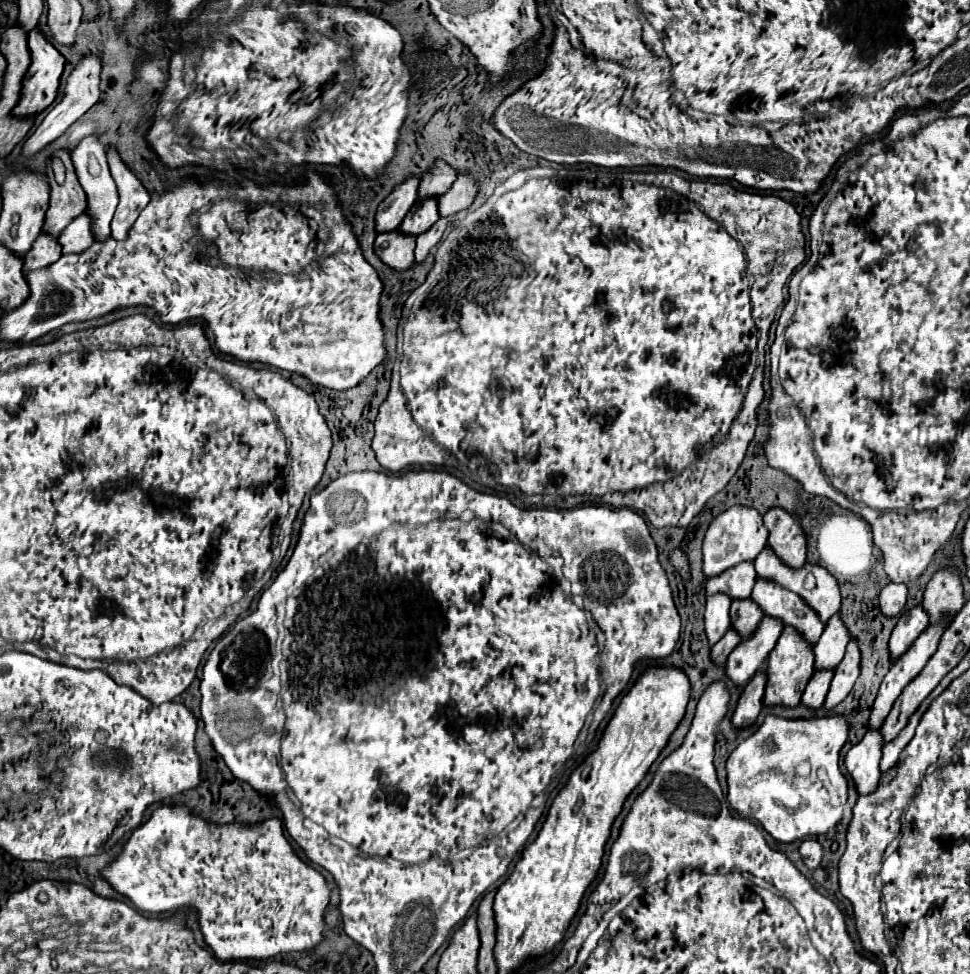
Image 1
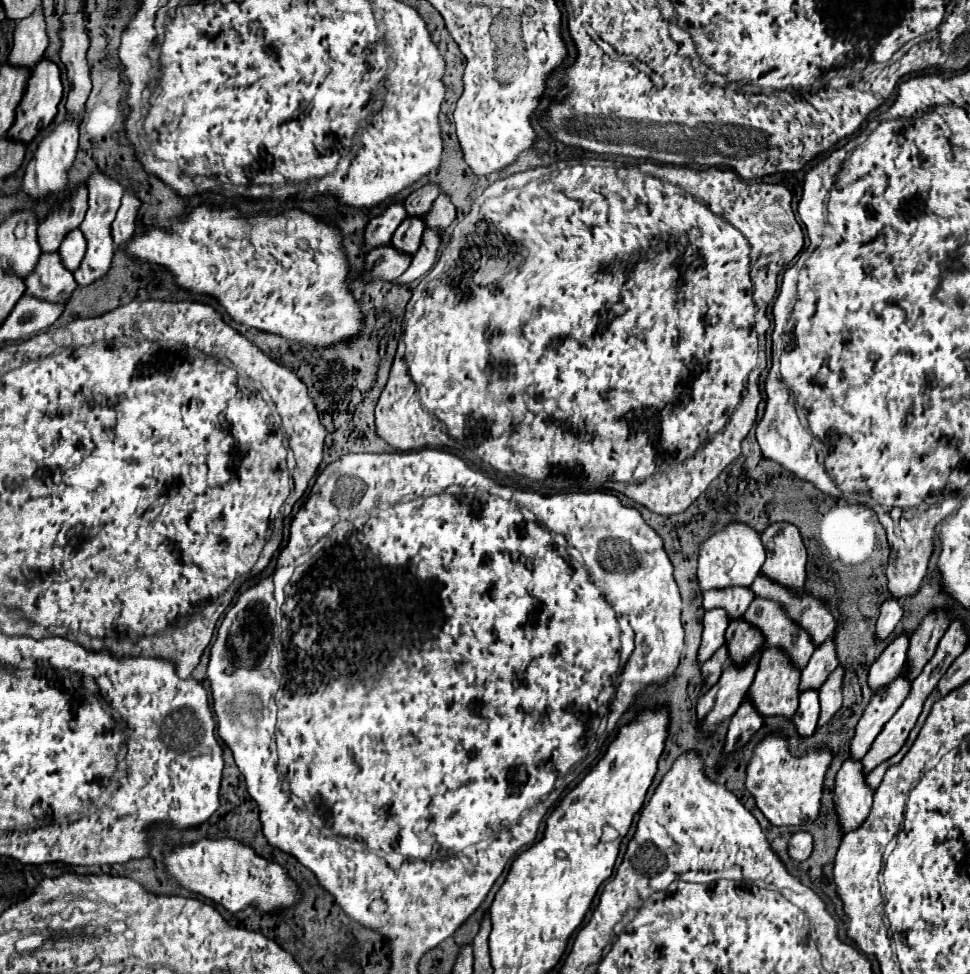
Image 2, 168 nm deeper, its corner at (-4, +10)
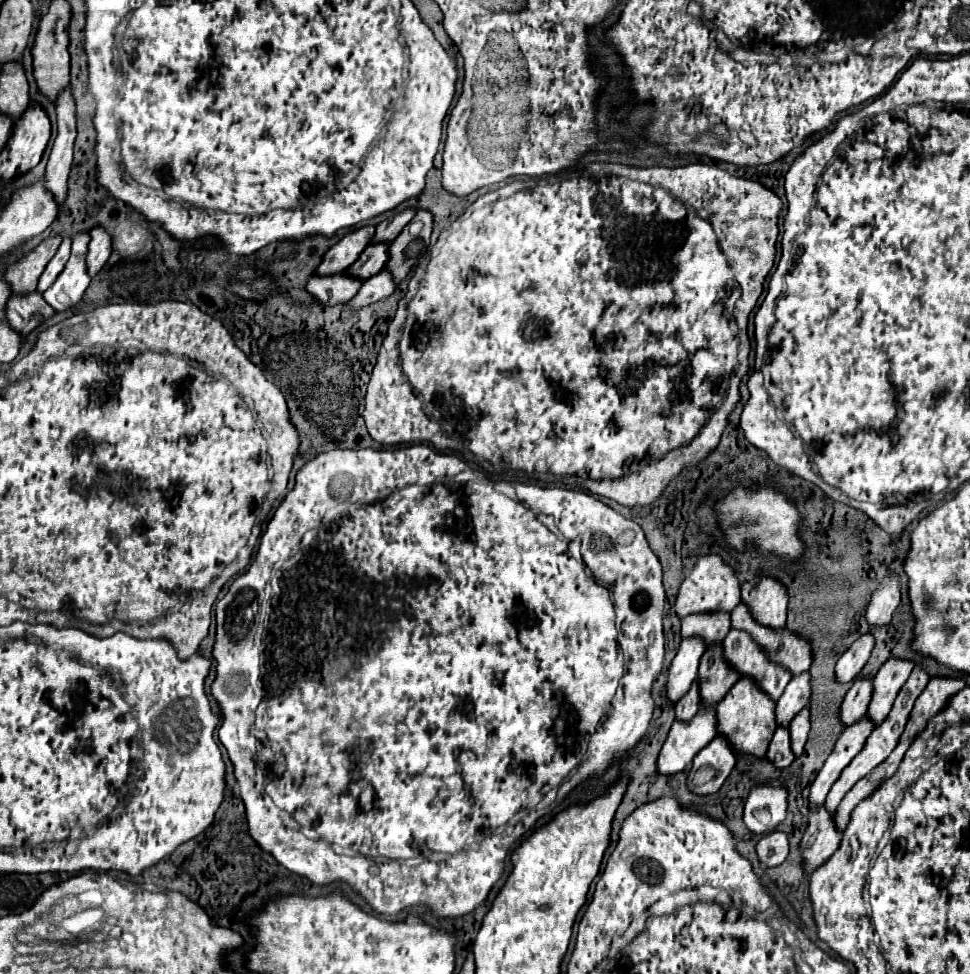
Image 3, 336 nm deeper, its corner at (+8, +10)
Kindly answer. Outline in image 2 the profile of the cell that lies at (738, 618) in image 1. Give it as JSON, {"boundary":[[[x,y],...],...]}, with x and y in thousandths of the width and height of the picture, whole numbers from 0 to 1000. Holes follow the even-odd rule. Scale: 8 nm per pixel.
{"boundary":[[[753,637],[748,647],[748,663],[757,682],[767,682],[779,667],[784,667],[784,649],[771,645],[765,637]]]}

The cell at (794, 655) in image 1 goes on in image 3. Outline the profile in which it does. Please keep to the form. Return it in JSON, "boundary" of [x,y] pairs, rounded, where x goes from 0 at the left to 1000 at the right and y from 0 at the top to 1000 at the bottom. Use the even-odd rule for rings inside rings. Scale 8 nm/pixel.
{"boundary":[[[763,696],[753,710],[746,715],[746,719],[738,725],[738,749],[742,756],[751,758],[751,766],[757,774],[771,774],[779,778],[788,778],[792,764],[800,752],[798,741],[798,721],[779,706],[775,696]]]}

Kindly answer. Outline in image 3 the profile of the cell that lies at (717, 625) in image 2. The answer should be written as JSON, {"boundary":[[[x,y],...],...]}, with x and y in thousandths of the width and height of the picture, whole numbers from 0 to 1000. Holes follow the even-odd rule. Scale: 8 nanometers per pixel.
{"boundary":[[[720,653],[703,657],[697,674],[689,684],[687,715],[693,723],[697,723],[701,715],[709,710],[709,704],[713,704],[713,700],[718,698],[718,686],[724,671],[726,671],[726,659]]]}

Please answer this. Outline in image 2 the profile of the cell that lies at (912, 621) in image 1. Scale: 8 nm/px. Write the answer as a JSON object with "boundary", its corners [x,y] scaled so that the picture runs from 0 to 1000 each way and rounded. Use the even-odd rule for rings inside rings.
{"boundary":[[[936,651],[924,653],[909,674],[899,682],[897,692],[895,692],[895,702],[899,708],[907,708],[909,704],[918,702],[930,688],[932,684],[932,669],[936,669]]]}

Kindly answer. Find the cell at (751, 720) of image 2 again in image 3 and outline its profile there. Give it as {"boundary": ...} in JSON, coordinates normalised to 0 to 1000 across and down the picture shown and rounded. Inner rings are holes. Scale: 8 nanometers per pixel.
{"boundary":[[[738,756],[724,772],[718,774],[713,789],[709,791],[707,807],[713,815],[730,817],[738,815],[759,784],[757,772],[751,768],[748,758]]]}

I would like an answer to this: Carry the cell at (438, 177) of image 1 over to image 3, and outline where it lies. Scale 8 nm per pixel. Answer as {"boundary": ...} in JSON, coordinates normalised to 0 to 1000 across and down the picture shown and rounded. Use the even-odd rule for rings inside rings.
{"boundary":[[[416,216],[416,218],[406,220],[406,224],[400,224],[400,226],[392,228],[392,230],[388,232],[388,238],[386,238],[381,251],[404,248],[404,246],[414,238],[414,234],[425,226],[425,222],[427,222],[427,216]]]}

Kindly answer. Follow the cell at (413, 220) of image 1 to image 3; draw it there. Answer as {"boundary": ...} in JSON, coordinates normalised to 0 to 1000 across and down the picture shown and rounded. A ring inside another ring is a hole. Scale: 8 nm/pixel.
{"boundary":[[[384,251],[375,255],[375,259],[369,263],[369,267],[359,273],[359,283],[367,283],[369,287],[379,287],[388,279],[396,275],[396,269],[400,267],[400,251]]]}

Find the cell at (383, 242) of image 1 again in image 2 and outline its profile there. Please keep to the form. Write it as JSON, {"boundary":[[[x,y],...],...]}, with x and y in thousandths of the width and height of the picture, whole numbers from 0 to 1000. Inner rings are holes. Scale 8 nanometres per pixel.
{"boundary":[[[392,253],[377,263],[377,275],[381,273],[384,283],[379,285],[394,285],[394,287],[408,287],[421,277],[421,271],[425,269],[425,263],[414,261],[408,255]]]}

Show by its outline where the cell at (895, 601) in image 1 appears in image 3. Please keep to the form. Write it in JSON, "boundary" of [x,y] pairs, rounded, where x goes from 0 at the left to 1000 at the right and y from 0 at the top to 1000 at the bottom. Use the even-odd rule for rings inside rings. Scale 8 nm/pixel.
{"boundary":[[[899,651],[887,653],[887,655],[868,671],[868,676],[862,680],[860,698],[862,698],[864,702],[876,702],[876,700],[880,700],[882,694],[887,692],[889,684],[895,680],[899,665],[901,665],[901,653],[899,653]]]}

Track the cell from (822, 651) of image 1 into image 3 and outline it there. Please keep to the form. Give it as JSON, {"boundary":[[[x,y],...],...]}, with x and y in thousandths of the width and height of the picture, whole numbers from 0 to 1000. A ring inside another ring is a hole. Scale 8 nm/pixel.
{"boundary":[[[831,690],[816,696],[808,713],[800,721],[800,745],[812,747],[821,731],[825,731],[833,723],[833,715],[835,715],[835,694]]]}

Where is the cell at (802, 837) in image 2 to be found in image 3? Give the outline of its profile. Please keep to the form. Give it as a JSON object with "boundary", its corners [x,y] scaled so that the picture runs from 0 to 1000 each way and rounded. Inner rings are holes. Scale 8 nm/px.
{"boundary":[[[794,854],[779,867],[781,883],[788,889],[802,889],[812,879],[812,858],[808,854]]]}

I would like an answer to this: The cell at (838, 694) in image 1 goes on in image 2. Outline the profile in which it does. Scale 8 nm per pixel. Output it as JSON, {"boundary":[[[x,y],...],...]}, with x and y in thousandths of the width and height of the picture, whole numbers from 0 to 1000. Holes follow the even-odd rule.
{"boundary":[[[862,686],[858,694],[845,706],[845,739],[843,743],[852,743],[868,725],[868,700],[870,700],[870,686]]]}

